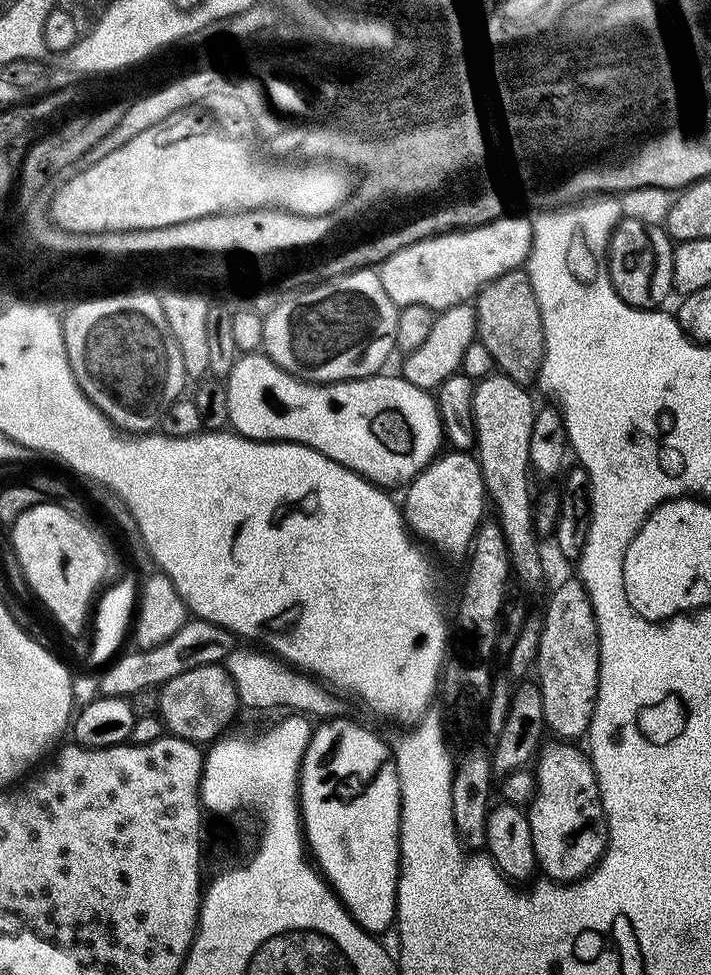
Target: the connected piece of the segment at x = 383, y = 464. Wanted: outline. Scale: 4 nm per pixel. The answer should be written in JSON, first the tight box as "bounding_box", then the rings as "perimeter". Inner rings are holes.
{"bounding_box":[226,350,444,490],"perimeter":[[[257,350],[250,352],[241,355],[239,359],[237,359],[226,381],[229,425],[231,425],[239,435],[244,436],[248,440],[305,444],[308,448],[313,448],[321,452],[327,460],[338,462],[343,468],[348,468],[351,472],[358,473],[359,476],[365,476],[371,484],[378,484],[385,490],[393,490],[392,488],[398,487],[399,484],[401,484],[401,486],[407,486],[411,484],[412,479],[414,479],[419,472],[423,472],[429,462],[436,459],[442,448],[444,427],[440,424],[440,412],[436,409],[436,401],[425,389],[414,386],[410,381],[404,379],[403,375],[384,375],[385,374],[367,376],[364,380],[339,380],[337,384],[313,384],[311,380],[302,380],[299,376],[291,376],[286,369],[278,367],[263,351]]]}

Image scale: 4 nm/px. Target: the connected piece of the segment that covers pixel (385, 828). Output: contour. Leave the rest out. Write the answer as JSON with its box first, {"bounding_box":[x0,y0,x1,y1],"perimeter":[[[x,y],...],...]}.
{"bounding_box":[297,718,401,935],"perimeter":[[[336,718],[323,721],[322,726],[317,725],[312,738],[304,752],[303,762],[300,764],[300,783],[297,785],[297,797],[300,802],[302,831],[305,835],[305,843],[313,861],[325,880],[331,885],[333,892],[343,902],[351,916],[358,922],[360,928],[364,928],[372,935],[393,925],[396,916],[397,882],[400,879],[400,812],[401,794],[400,777],[396,772],[395,761],[391,759],[391,747],[366,727],[346,718]]]}

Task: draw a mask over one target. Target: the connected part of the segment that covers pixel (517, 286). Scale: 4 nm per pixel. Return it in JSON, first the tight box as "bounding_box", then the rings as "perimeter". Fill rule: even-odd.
{"bounding_box":[475,271,544,386],"perimeter":[[[527,271],[507,272],[494,278],[475,297],[476,335],[490,352],[493,365],[523,386],[535,385],[544,361],[544,327],[538,298]]]}

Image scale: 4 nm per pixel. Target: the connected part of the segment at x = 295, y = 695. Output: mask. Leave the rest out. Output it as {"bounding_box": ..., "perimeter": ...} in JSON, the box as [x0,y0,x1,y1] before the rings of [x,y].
{"bounding_box":[226,646,329,718],"perimeter":[[[237,646],[233,648],[232,653],[227,658],[226,669],[230,678],[234,682],[237,690],[237,698],[239,703],[246,709],[248,708],[288,708],[284,710],[291,710],[296,714],[307,714],[309,717],[324,718],[329,715],[328,712],[328,692],[329,689],[325,687],[321,681],[313,678],[311,675],[305,674],[290,664],[284,663],[283,660],[272,655],[267,650],[257,650],[252,646]]]}

